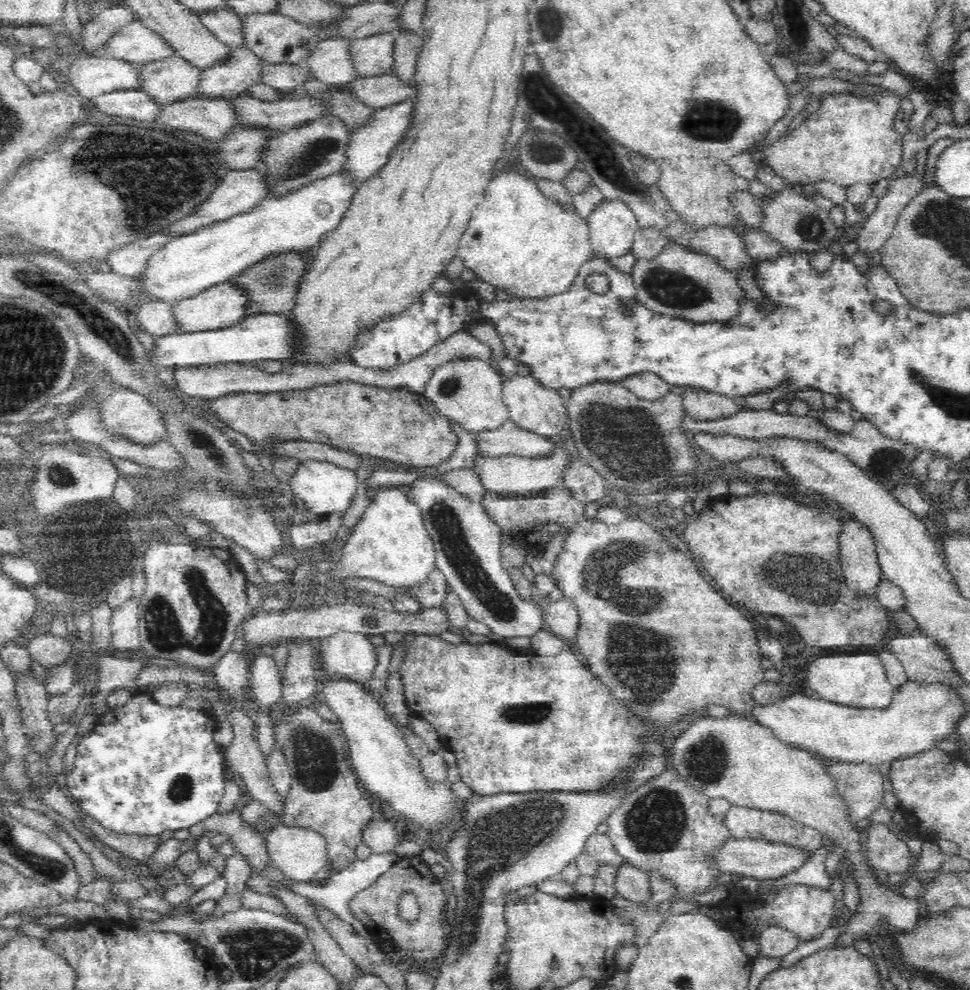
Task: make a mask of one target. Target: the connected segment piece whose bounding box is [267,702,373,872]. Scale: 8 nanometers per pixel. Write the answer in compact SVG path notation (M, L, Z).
M312 702L300 703L295 707L272 707L267 711L276 722L273 731L274 746L284 755L291 780L290 792L284 800L284 818L279 822L317 832L325 843L328 869L332 872L344 869L357 859L356 848L362 844L362 830L373 820L370 792L358 781L346 750L347 739L339 723L321 718Z

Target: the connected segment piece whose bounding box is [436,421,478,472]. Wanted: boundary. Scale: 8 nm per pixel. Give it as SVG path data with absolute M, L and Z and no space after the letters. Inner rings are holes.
M452 421L452 430L458 439L456 450L452 452L452 456L446 462L442 462L436 466L440 472L446 470L469 468L474 464L476 456L478 456L478 448L474 433L464 430L460 424Z

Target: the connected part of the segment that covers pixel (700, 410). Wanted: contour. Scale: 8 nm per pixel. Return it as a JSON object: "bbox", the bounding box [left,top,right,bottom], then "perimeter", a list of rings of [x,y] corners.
{"bbox":[683,389,745,422],"perimeter":[[[704,389],[687,392],[683,400],[687,416],[702,422],[704,420],[729,418],[745,408],[740,404],[743,403],[737,402],[733,397]]]}

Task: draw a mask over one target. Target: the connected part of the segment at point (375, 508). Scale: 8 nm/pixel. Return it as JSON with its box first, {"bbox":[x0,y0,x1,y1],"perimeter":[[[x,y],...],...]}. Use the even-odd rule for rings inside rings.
{"bbox":[326,487,435,591],"perimeter":[[[397,487],[382,488],[371,496],[370,504],[362,518],[355,524],[346,545],[342,548],[340,560],[331,561],[326,574],[330,582],[348,582],[348,580],[376,580],[380,584],[388,584],[399,591],[412,586],[414,583],[423,581],[435,564],[435,544],[424,524],[420,505],[408,495],[398,490]]]}

